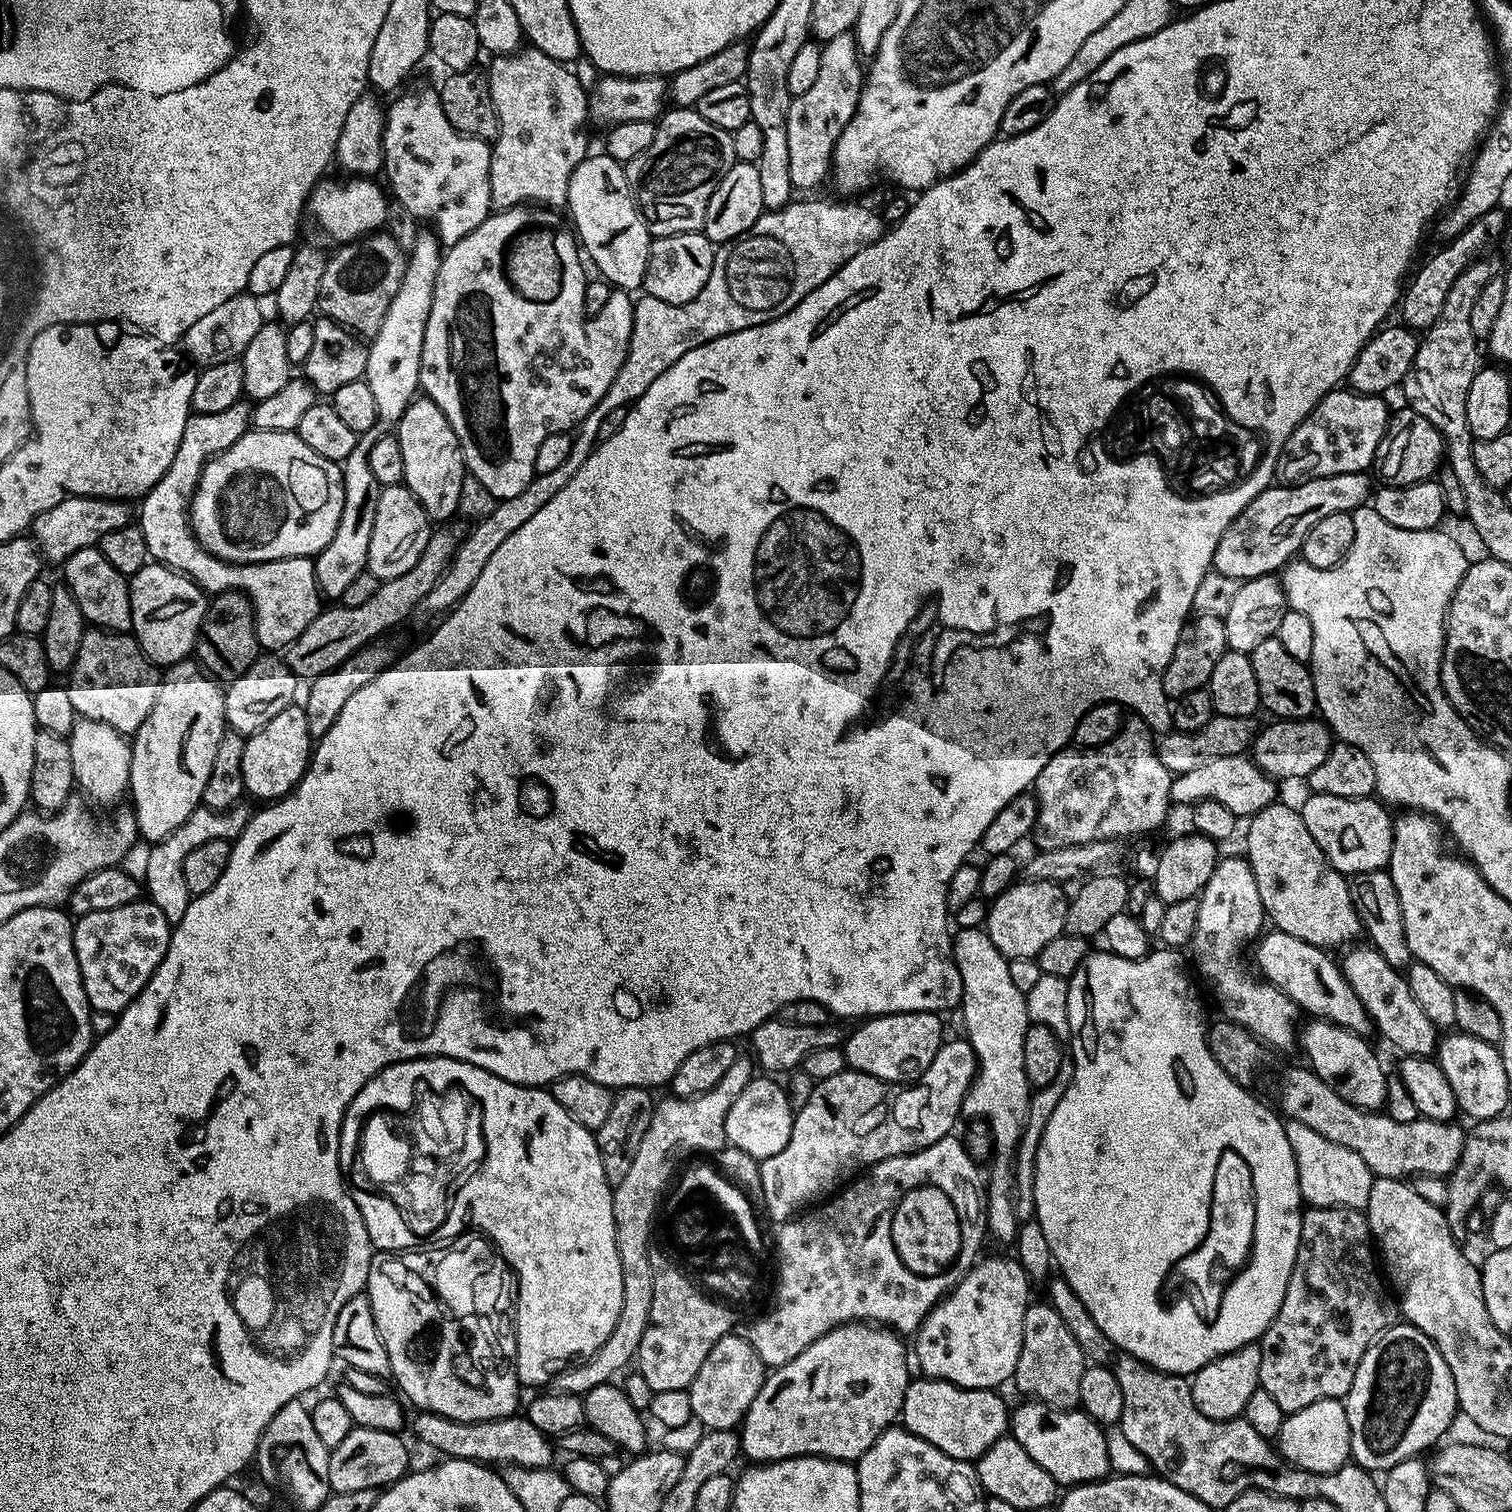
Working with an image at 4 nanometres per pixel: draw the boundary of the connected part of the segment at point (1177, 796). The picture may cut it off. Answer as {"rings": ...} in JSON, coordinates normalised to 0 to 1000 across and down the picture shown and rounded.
{"rings":[[[825,499],[809,500],[792,507],[790,509],[784,509],[776,515],[774,520],[775,532],[788,533],[796,529],[802,529],[811,533],[819,541],[827,541],[840,533],[844,528],[845,517],[842,516],[831,507]]]}

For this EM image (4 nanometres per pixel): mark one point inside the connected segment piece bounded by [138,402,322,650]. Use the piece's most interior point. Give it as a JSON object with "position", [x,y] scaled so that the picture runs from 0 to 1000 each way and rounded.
{"position":[188,394]}

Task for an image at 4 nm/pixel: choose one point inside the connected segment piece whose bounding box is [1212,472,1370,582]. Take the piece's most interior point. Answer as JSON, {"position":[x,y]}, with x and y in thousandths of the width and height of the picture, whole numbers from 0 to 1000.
{"position":[834,358]}

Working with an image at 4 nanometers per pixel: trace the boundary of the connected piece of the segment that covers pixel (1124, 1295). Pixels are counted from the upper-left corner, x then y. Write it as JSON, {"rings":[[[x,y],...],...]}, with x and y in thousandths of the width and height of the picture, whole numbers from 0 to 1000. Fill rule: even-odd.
{"rings":[[[732,628],[723,629],[719,635],[729,639],[716,639],[706,648],[710,713],[708,721],[702,724],[702,729],[694,737],[687,758],[684,771],[684,809],[689,811],[689,816],[692,816],[700,843],[710,853],[716,864],[718,864],[721,872],[726,874],[726,880],[734,885],[736,892],[747,896],[767,907],[785,911],[812,894],[831,888],[845,869],[860,823],[861,793],[858,771],[851,751],[850,741],[806,705],[803,697],[800,697],[796,667],[783,641],[780,633],[782,632],[778,628],[767,629],[770,630],[760,629],[756,635],[745,635]]]}

